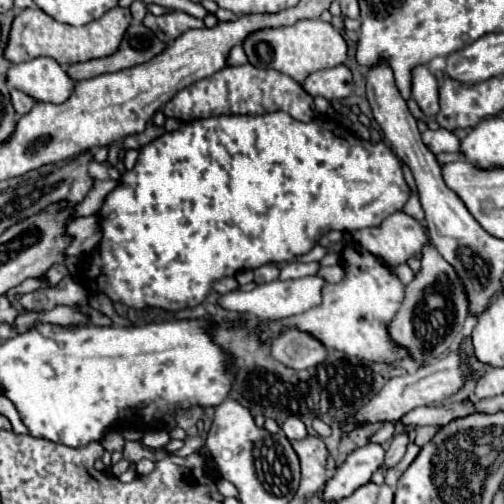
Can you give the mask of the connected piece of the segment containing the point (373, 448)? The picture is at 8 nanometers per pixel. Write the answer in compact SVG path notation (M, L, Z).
M369 443L365 447L355 449L345 459L345 463L335 469L335 475L327 479L323 489L323 501L331 503L331 501L345 499L355 489L369 483L371 475L377 469L381 469L383 457L385 457L385 451L379 443Z

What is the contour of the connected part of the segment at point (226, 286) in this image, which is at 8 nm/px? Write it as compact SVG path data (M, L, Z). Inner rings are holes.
M225 277L225 279L221 279L221 281L217 281L215 285L213 285L213 289L217 291L217 293L229 293L230 291L235 291L239 287L239 283L235 281L235 277Z

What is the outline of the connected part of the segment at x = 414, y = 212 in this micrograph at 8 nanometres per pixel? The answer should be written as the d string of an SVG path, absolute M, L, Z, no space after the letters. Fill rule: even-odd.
M411 191L411 195L409 195L409 199L407 199L407 203L405 203L403 211L405 211L407 215L411 215L411 217L415 217L415 219L419 219L419 221L423 221L423 207L421 207L419 197L417 197L417 193L415 193L415 191Z

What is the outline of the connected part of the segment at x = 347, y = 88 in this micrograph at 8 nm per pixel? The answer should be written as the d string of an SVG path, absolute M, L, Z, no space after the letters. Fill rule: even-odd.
M337 65L337 67L321 69L321 71L307 75L307 79L301 83L301 87L313 97L321 95L329 101L345 99L353 93L353 77L345 65Z

